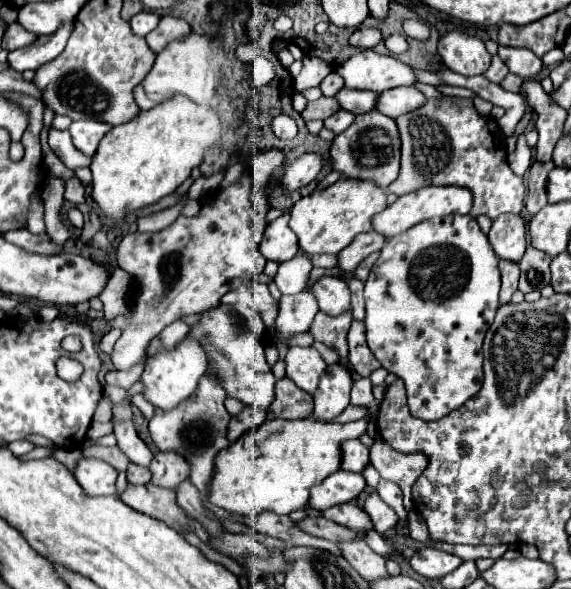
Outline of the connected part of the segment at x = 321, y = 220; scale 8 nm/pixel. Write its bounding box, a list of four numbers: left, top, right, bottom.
[290,179,386,255]

